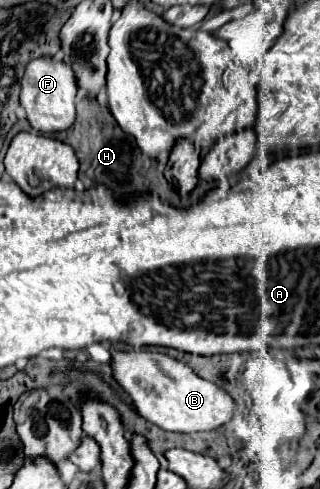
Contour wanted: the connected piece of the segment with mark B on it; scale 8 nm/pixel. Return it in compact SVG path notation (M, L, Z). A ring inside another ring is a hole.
M105 344L111 352L111 376L129 394L135 408L143 418L155 426L171 432L199 432L215 430L229 422L235 414L233 398L213 382L199 378L187 364L167 356L145 350L117 352Z

